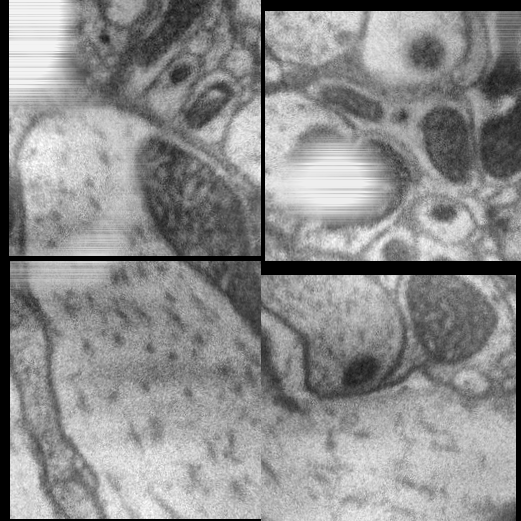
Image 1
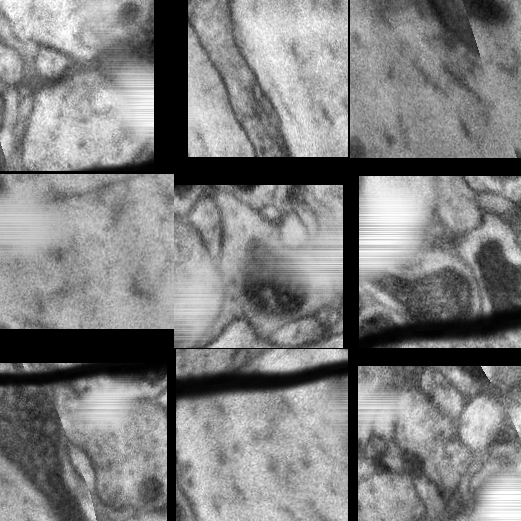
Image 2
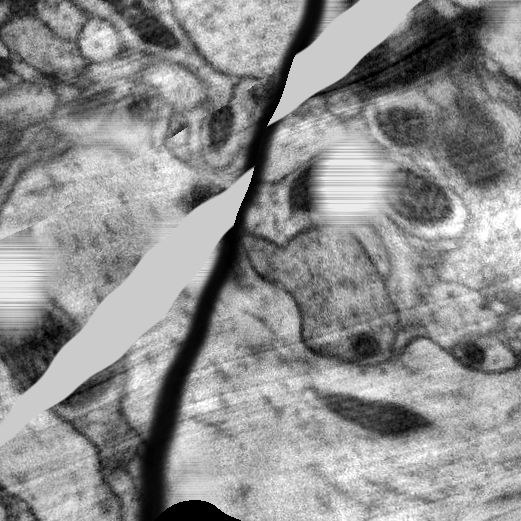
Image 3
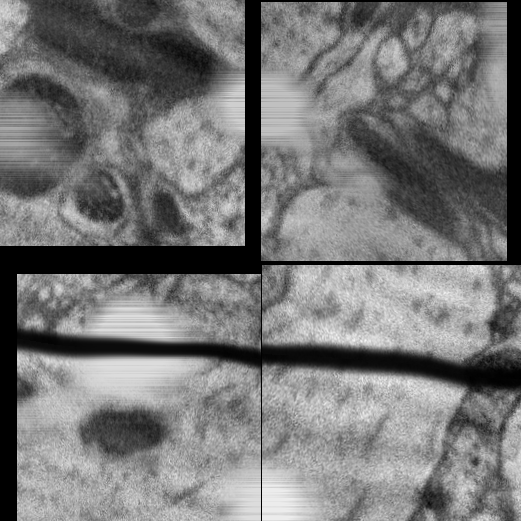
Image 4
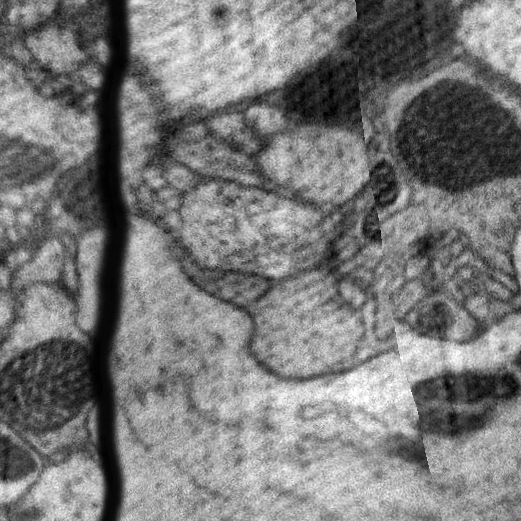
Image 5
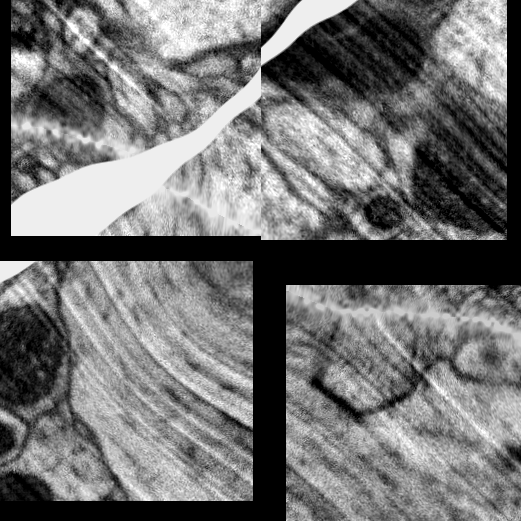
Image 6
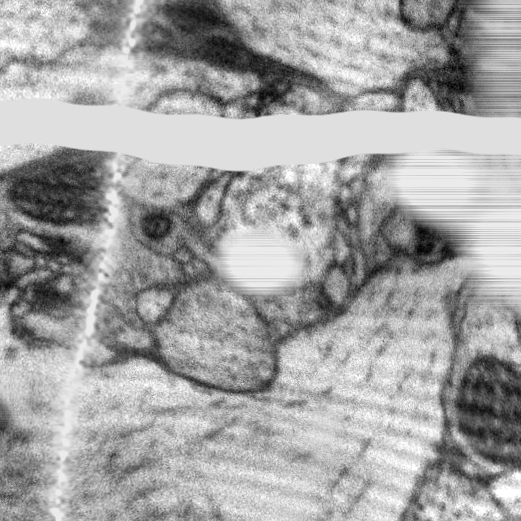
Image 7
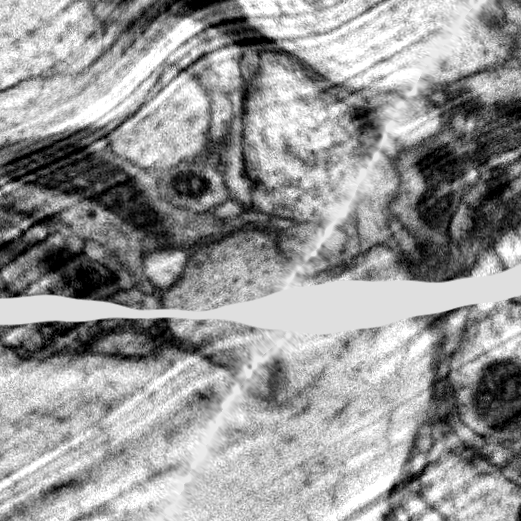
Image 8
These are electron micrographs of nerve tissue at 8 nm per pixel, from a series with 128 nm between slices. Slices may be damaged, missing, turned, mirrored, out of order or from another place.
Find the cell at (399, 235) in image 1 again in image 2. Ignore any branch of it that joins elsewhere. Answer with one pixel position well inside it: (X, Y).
(209, 219)

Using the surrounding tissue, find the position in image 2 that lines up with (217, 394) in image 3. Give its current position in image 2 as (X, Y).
(365, 49)

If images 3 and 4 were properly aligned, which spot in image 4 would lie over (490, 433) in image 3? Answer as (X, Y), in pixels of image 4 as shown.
(82, 430)

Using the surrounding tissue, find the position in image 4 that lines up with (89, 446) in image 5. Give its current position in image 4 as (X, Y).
(460, 409)

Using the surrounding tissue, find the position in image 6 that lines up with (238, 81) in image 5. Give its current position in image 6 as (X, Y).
(226, 30)

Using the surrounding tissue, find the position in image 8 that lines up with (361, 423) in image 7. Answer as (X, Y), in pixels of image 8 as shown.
(360, 418)

